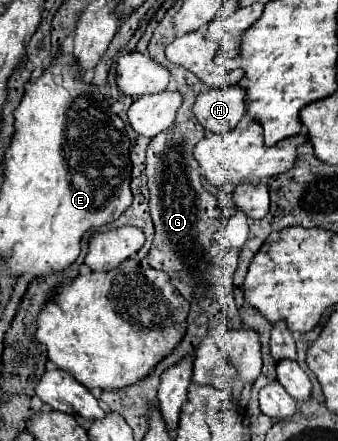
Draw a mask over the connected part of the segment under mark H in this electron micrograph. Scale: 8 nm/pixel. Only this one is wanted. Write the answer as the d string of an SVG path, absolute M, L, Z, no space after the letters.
M232 86L226 90L208 90L198 96L192 112L204 130L212 134L228 134L246 114L244 88Z

